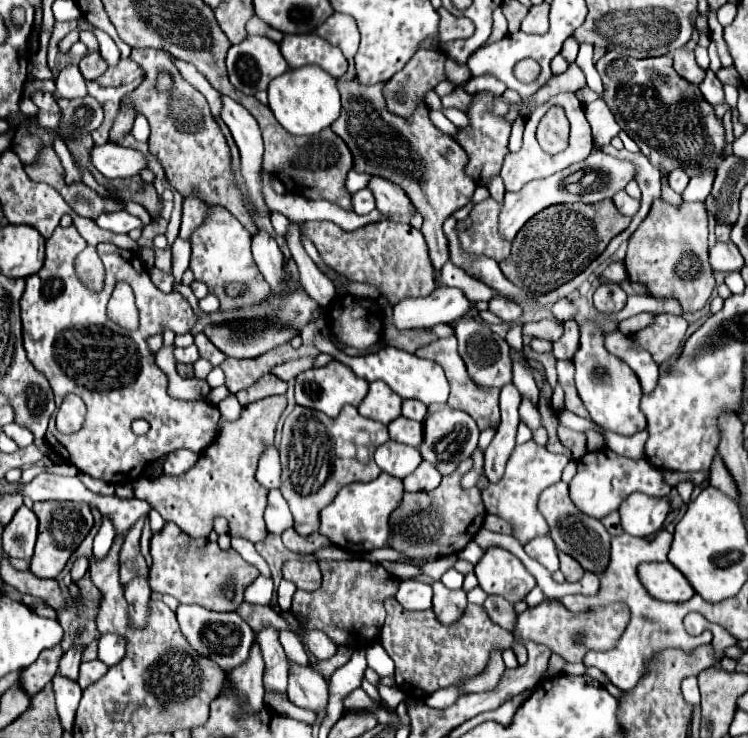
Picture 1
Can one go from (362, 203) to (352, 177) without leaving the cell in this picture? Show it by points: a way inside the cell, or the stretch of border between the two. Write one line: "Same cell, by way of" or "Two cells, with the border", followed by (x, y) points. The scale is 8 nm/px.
Two cells, with the border (352, 195), (355, 192), (358, 192), (359, 190), (368, 187)

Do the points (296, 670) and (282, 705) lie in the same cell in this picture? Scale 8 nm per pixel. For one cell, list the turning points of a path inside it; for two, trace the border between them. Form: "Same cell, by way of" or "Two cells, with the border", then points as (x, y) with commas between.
Two cells, with the border (286, 693), (288, 694), (288, 699), (295, 706), (310, 710), (312, 712), (315, 712), (316, 715), (318, 715)

